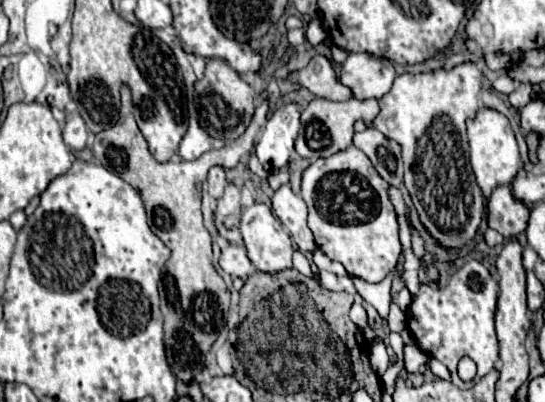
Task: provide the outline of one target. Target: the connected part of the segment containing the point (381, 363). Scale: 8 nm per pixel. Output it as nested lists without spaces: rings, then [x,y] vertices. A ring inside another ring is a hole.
[[[382,342],[371,348],[369,360],[372,370],[381,377],[390,365],[386,347]]]

